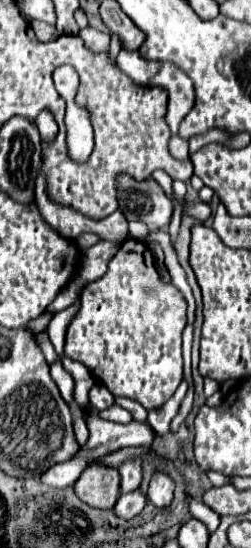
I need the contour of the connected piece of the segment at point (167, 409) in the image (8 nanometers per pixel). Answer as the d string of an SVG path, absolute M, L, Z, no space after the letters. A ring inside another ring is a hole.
M183 379L181 386L175 390L175 394L163 406L149 410L149 422L157 434L170 431L171 420L173 420L173 416L178 414L188 388L188 383Z

